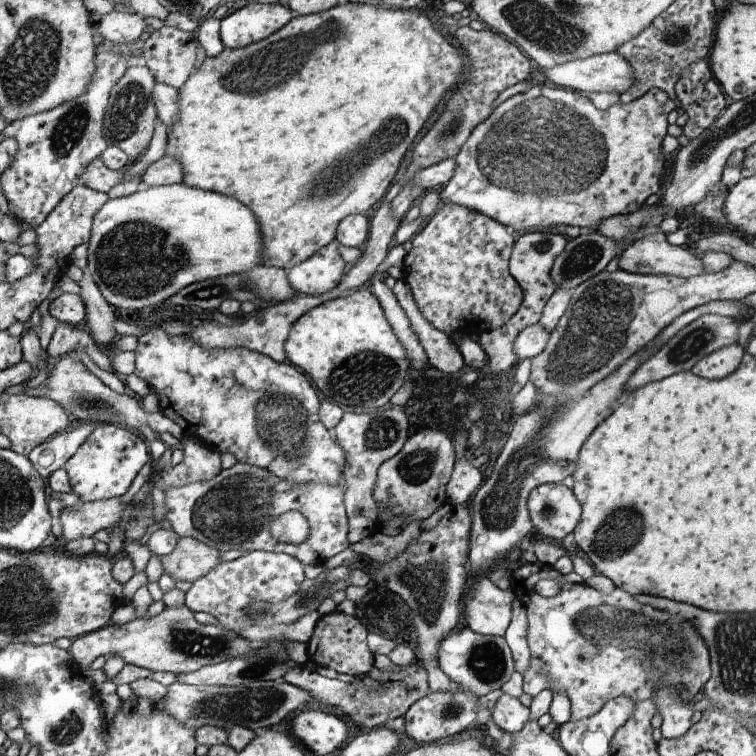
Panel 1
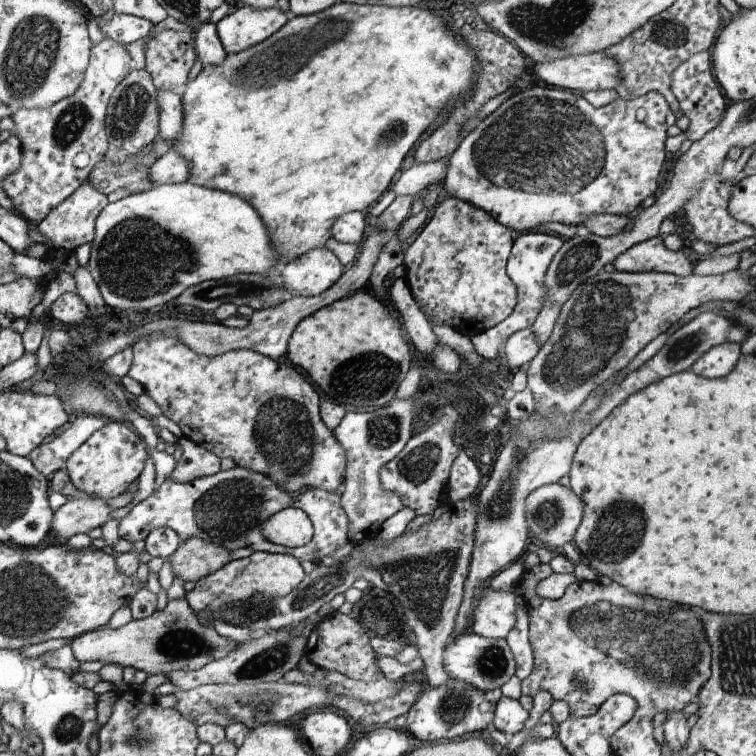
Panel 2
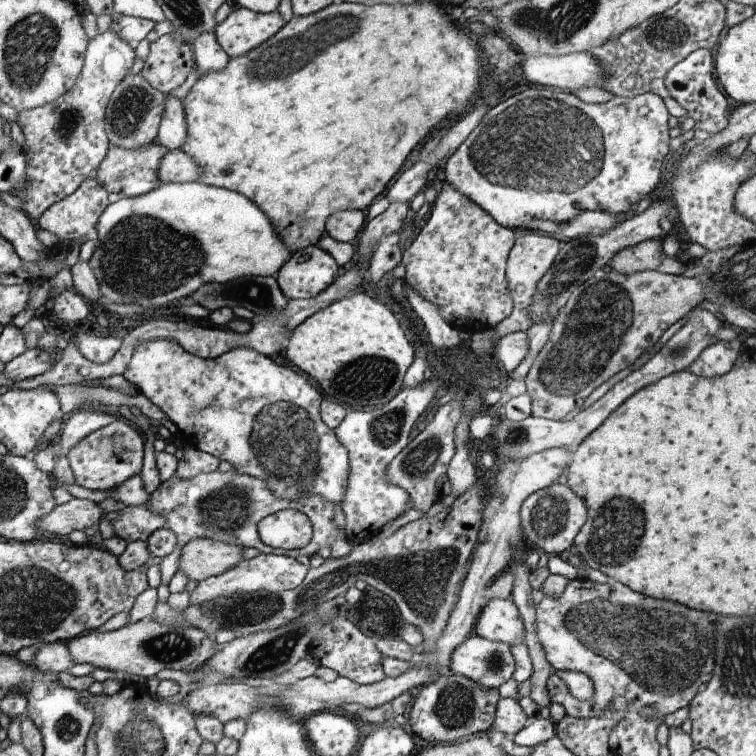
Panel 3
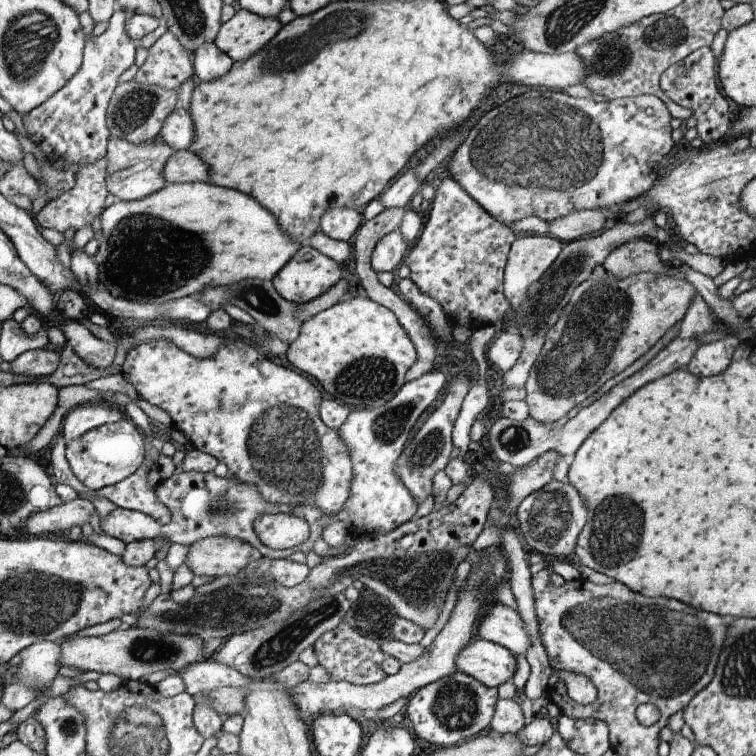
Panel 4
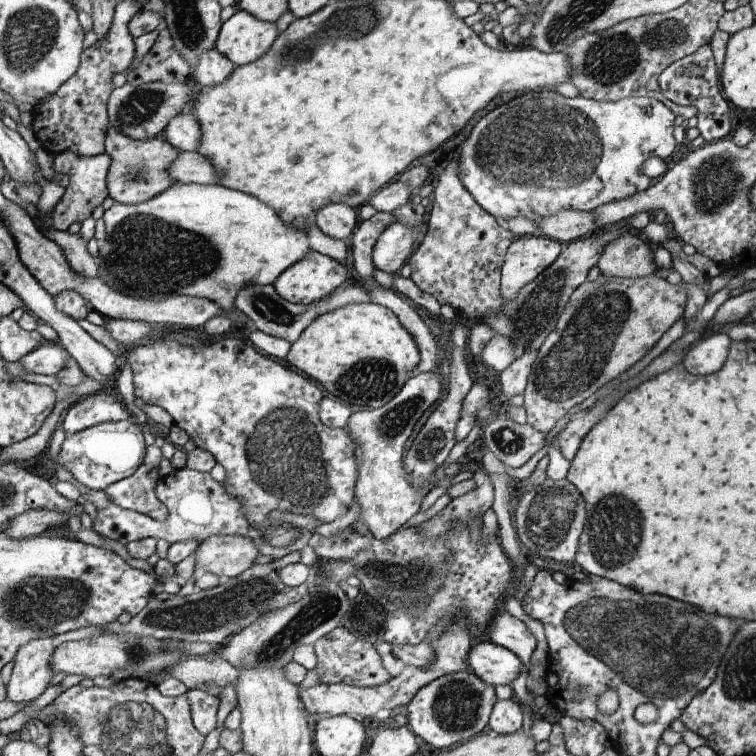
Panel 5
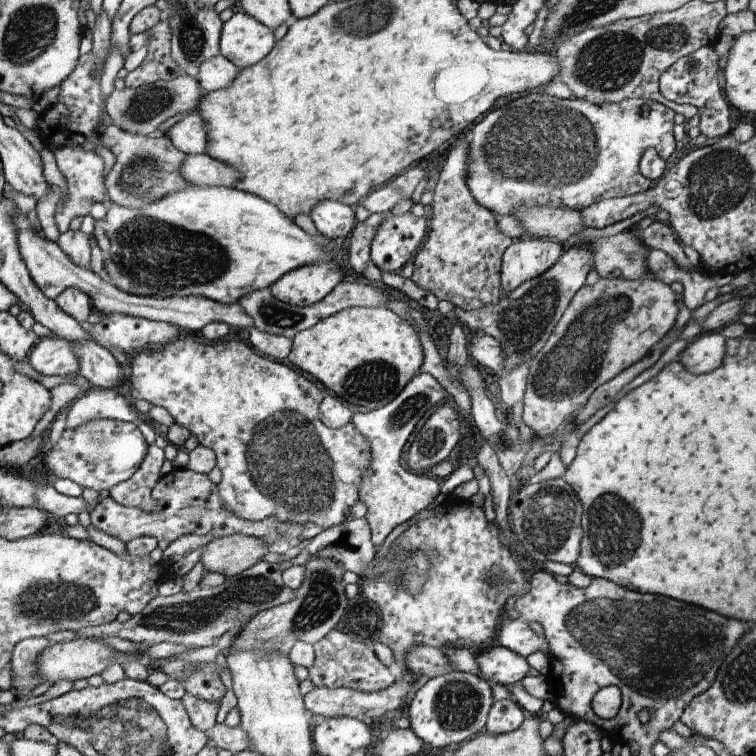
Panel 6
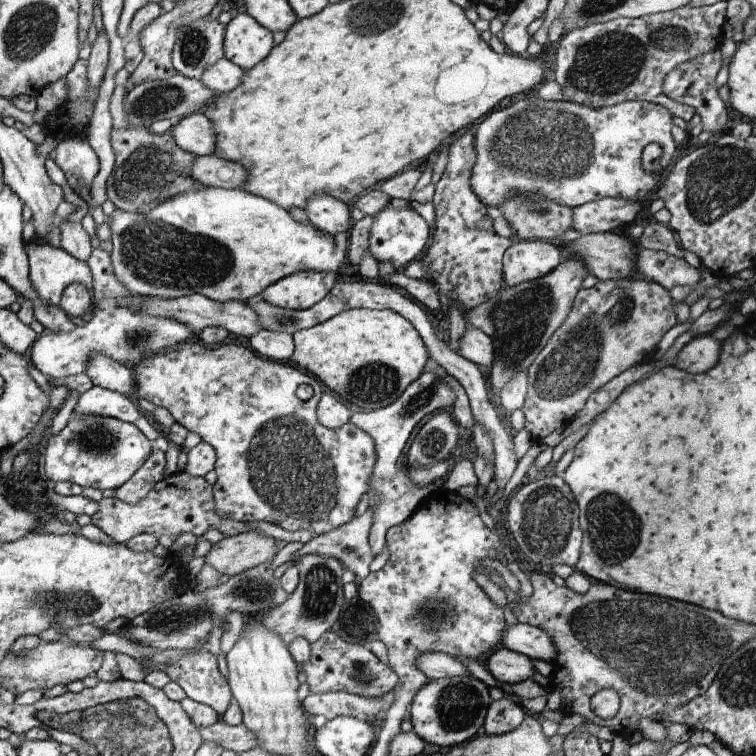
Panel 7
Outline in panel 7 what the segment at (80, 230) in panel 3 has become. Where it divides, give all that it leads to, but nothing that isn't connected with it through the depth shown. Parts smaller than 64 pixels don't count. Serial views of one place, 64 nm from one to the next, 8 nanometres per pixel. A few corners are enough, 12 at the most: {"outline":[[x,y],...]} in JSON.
{"outline":[[86,136],[60,142],[53,159],[76,194],[90,192],[100,160]]}

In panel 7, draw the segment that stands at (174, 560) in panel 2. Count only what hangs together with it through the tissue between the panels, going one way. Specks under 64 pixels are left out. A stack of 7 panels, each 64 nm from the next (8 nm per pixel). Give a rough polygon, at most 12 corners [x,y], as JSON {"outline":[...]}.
{"outline":[[262,532],[224,537],[205,562],[233,577],[272,562],[280,548]]}

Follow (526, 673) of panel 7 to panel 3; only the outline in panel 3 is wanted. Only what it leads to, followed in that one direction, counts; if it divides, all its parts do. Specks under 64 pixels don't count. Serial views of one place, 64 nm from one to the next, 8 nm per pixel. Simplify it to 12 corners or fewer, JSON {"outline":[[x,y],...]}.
{"outline":[[474,633],[454,651],[453,674],[497,689],[515,674],[507,644]]}

